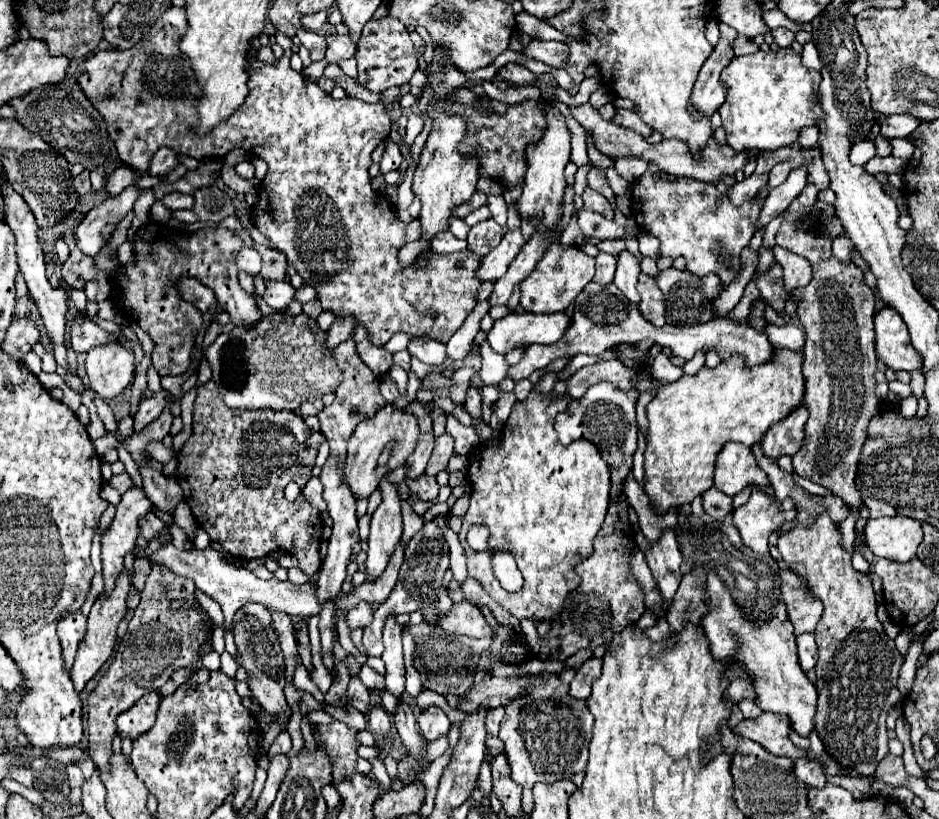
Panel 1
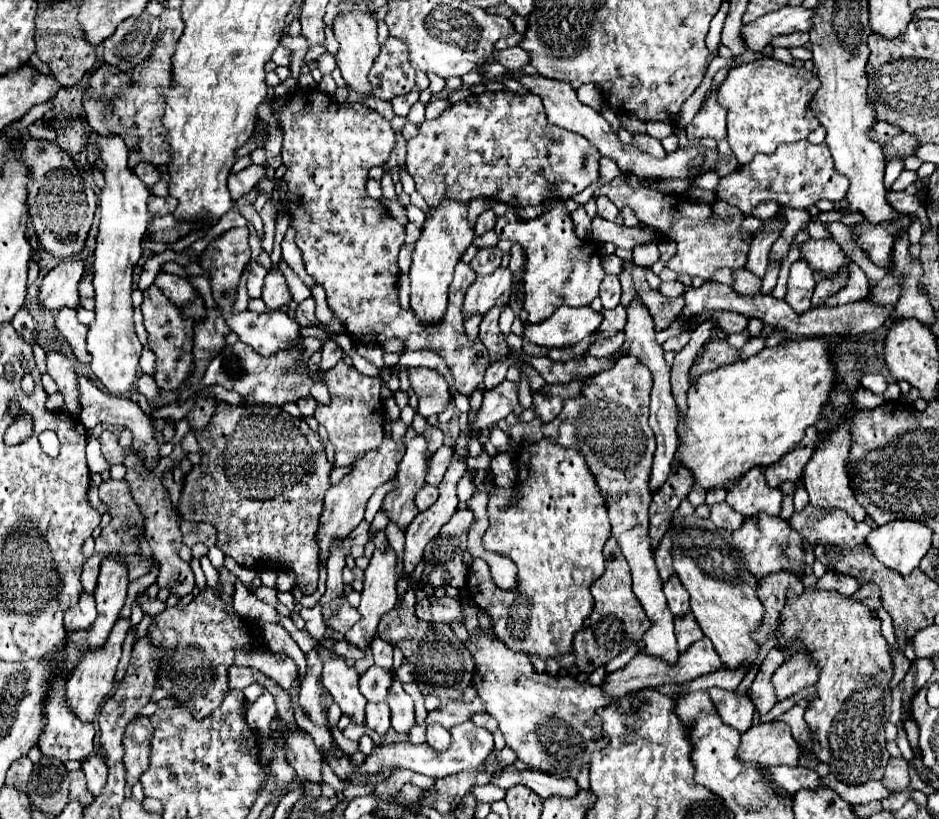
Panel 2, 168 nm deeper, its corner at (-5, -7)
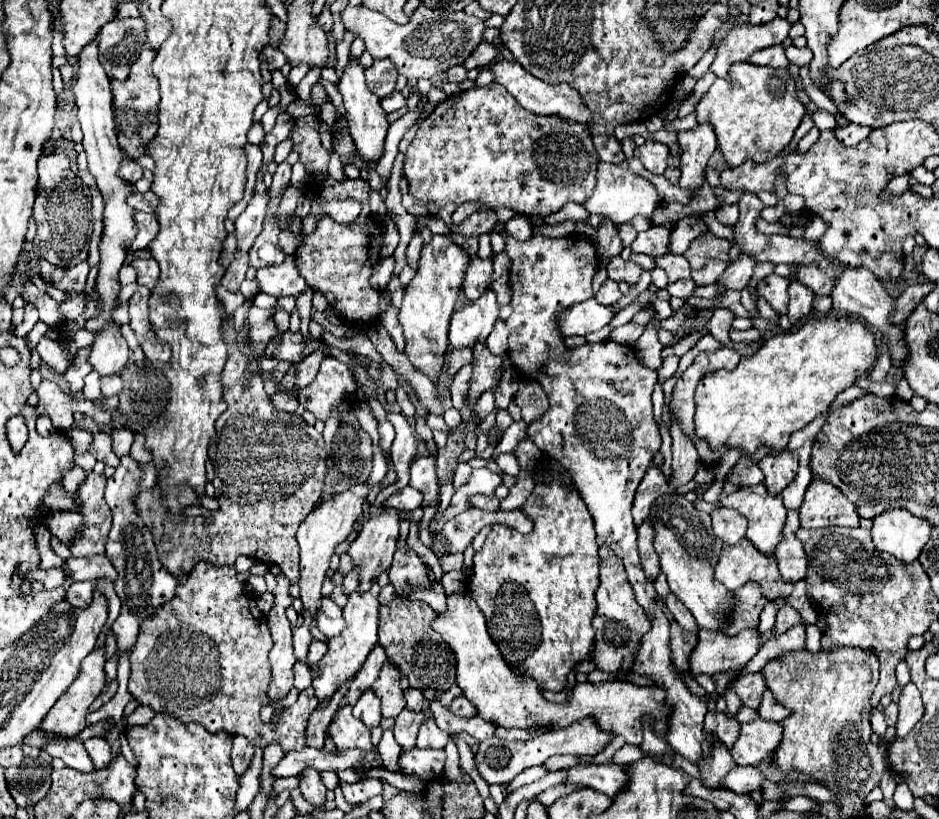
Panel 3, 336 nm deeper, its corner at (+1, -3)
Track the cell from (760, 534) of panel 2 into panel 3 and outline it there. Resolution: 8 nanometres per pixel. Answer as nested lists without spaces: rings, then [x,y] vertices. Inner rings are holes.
[[[747,539],[735,547],[723,547],[715,567],[715,579],[721,581],[729,591],[755,581],[769,601],[787,597],[793,591],[793,585],[781,579],[775,559],[763,557]]]

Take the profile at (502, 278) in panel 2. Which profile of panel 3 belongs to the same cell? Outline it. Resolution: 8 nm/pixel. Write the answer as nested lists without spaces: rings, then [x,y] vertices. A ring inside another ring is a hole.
[[[487,289],[485,295],[477,299],[477,303],[465,305],[463,309],[453,313],[451,327],[449,327],[451,347],[453,349],[461,349],[461,347],[473,349],[475,343],[485,345],[497,319],[499,319],[497,299],[495,299],[495,293]]]

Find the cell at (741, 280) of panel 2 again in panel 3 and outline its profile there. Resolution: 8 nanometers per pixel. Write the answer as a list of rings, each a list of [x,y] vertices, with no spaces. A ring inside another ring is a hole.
[[[711,259],[711,261],[705,263],[703,269],[693,271],[691,277],[695,279],[697,285],[711,285],[711,283],[717,281],[717,277],[719,277],[723,271],[725,271],[725,263],[723,263],[723,261],[715,261],[715,259]]]

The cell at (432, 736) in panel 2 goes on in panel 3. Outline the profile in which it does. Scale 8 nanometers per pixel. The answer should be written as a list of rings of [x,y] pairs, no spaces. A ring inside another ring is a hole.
[[[429,717],[421,723],[419,737],[417,737],[417,747],[419,749],[443,749],[449,741],[449,735],[437,727],[435,719]]]

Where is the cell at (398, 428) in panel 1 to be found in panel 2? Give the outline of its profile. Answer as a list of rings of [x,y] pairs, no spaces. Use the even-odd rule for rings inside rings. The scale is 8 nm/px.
[[[385,435],[379,449],[367,451],[365,455],[357,457],[357,461],[351,465],[351,473],[341,479],[339,485],[333,485],[325,493],[323,513],[319,517],[319,531],[317,531],[317,543],[319,543],[319,559],[325,561],[329,557],[329,543],[333,537],[347,537],[365,515],[365,505],[369,497],[375,493],[375,489],[387,481],[391,481],[391,475],[395,475],[395,463],[403,457],[405,445],[399,447],[391,435]]]

